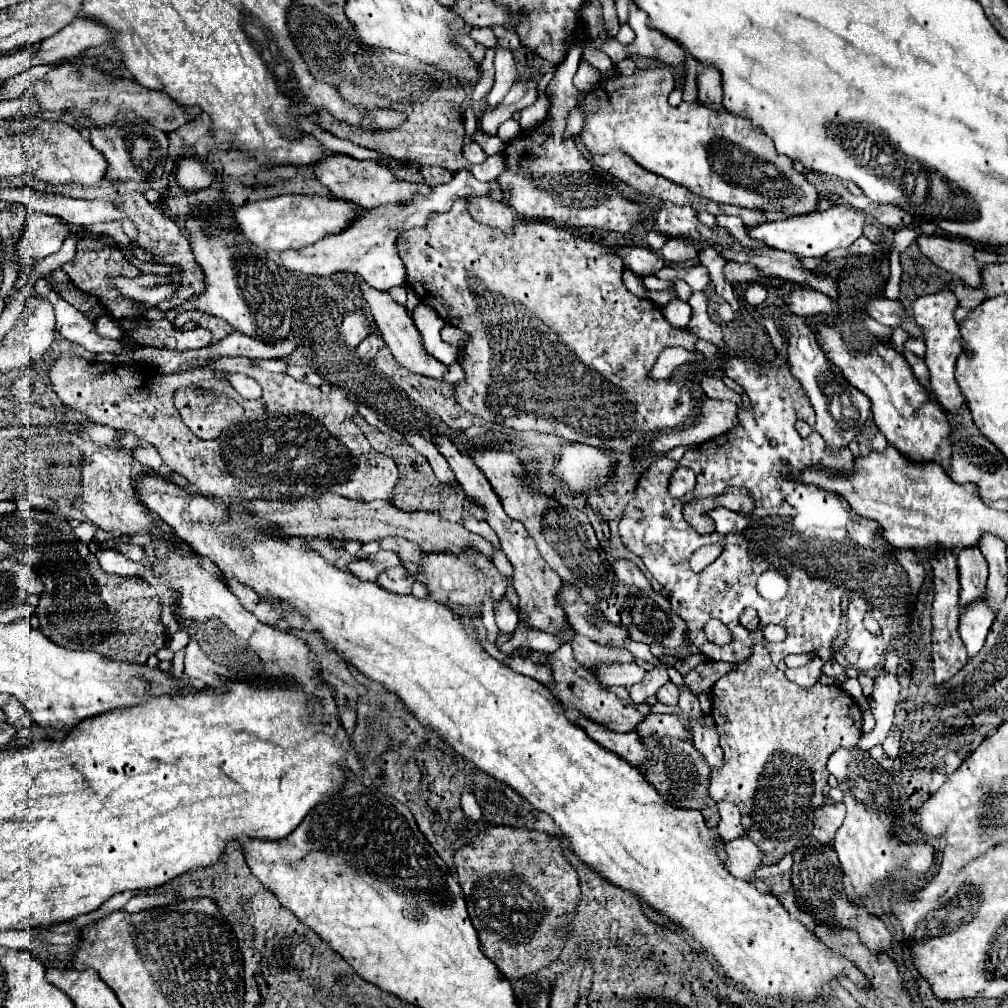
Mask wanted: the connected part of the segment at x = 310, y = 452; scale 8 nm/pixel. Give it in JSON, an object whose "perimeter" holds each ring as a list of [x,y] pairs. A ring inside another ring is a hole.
{"perimeter":[[[59,355],[57,363],[49,371],[49,377],[53,381],[53,391],[67,407],[85,413],[95,423],[107,423],[109,427],[115,427],[119,431],[125,429],[149,441],[159,451],[163,461],[171,467],[171,471],[187,477],[191,489],[201,495],[213,495],[213,497],[241,495],[245,499],[255,499],[255,497],[295,499],[295,495],[319,495],[319,491],[331,491],[347,499],[375,501],[375,499],[389,499],[391,489],[397,483],[397,467],[393,459],[383,453],[377,453],[369,445],[363,431],[351,419],[357,413],[355,405],[341,391],[333,389],[331,393],[325,395],[317,387],[305,385],[289,377],[287,373],[275,375],[265,369],[259,369],[247,357],[219,357],[205,367],[195,367],[195,369],[165,375],[145,363],[97,363],[97,361],[85,361],[77,355]],[[223,373],[245,373],[253,377],[263,387],[263,395],[257,401],[243,399],[231,387],[231,383],[221,377]],[[181,385],[193,385],[199,389],[207,389],[209,393],[235,399],[245,409],[241,421],[231,423],[213,441],[197,439],[183,423],[179,411],[173,409],[173,393]]]}

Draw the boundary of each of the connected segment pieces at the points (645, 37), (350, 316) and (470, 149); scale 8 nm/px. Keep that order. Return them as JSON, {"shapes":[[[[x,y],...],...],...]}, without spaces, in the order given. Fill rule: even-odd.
{"shapes":[[[[631,11],[627,23],[637,35],[635,41],[625,47],[629,57],[653,57],[663,65],[671,65],[679,75],[685,75],[685,49],[675,41],[663,37],[659,31],[647,27],[647,13]]],[[[361,309],[345,313],[343,335],[345,335],[345,341],[349,347],[357,347],[369,335],[369,331],[371,331],[371,321]]],[[[467,143],[467,145],[463,145],[463,157],[469,163],[483,163],[487,159],[487,153],[477,143]]]]}

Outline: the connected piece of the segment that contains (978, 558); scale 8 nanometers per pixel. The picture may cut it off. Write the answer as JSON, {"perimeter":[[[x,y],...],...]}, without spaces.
{"perimeter":[[[965,547],[959,557],[959,581],[961,581],[961,607],[981,597],[987,587],[987,561],[977,547]]]}

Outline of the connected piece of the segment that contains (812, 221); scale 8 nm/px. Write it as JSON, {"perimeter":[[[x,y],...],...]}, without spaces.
{"perimeter":[[[835,205],[827,211],[817,211],[811,215],[803,217],[785,217],[785,219],[769,219],[753,229],[747,229],[747,235],[755,241],[765,243],[771,249],[781,249],[781,251],[791,251],[797,257],[823,257],[825,253],[839,249],[839,247],[849,247],[857,237],[863,235],[865,227],[865,213],[857,211],[849,205]]]}

